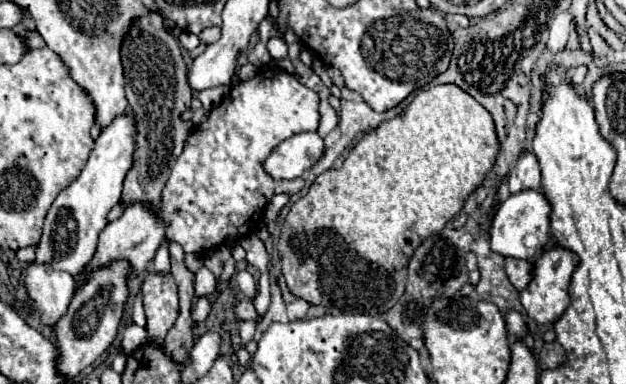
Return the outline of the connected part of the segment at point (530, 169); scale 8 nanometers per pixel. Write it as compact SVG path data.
M525 151L523 155L519 155L515 167L509 173L507 185L509 185L511 193L541 187L541 167L539 167L537 155L533 151Z

